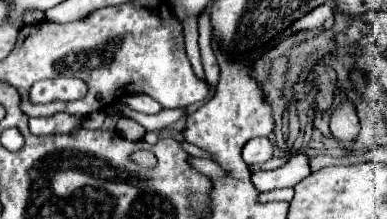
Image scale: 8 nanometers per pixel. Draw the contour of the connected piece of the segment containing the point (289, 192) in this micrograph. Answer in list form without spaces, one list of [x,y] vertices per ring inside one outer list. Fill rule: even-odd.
[[[276,189],[270,193],[260,193],[260,201],[290,201],[294,197],[294,189]]]

